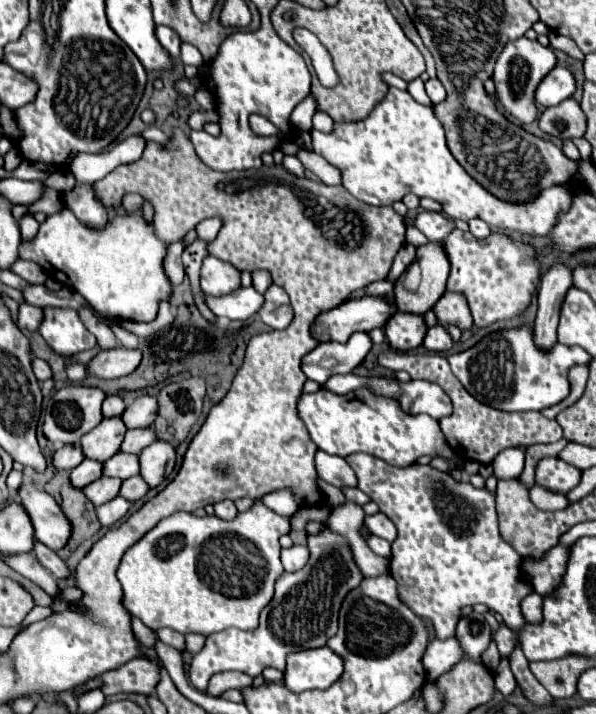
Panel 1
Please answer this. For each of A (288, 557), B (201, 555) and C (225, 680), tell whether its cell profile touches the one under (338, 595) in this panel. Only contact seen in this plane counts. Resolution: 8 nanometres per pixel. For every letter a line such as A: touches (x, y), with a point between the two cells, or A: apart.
A: touches (304, 565)
B: touches (258, 617)
C: touches (226, 671)

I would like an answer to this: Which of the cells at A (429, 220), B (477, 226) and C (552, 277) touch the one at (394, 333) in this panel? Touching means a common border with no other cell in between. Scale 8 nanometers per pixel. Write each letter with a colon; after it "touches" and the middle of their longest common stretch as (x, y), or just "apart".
A: apart
B: apart
C: apart

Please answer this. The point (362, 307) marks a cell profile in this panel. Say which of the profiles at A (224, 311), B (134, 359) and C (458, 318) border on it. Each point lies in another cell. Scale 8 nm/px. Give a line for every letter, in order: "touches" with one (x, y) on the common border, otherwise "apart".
A: apart
B: apart
C: apart

